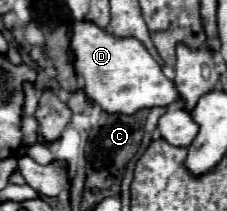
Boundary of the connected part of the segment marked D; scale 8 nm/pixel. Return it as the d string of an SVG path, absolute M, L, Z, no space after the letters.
M74 20L70 50L76 56L74 70L80 78L80 88L106 114L134 114L142 108L168 106L180 100L174 82L164 76L160 64L136 38L118 38L90 20Z

